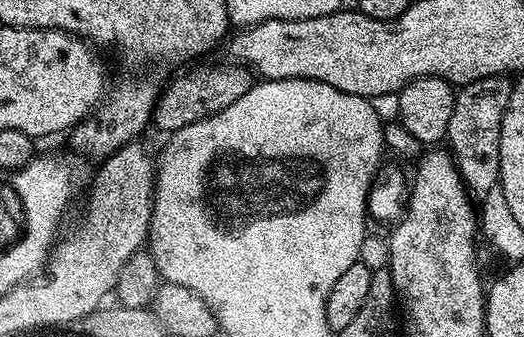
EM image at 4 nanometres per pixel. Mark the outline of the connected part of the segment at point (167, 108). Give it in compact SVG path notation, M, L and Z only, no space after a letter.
M237 63L225 64L219 69L206 69L203 73L186 73L183 77L176 78L167 89L165 86L159 92L158 102L154 105L153 128L163 129L163 134L166 135L180 131L180 127L222 111L224 107L228 107L228 103L236 103L240 95L247 93L256 84L251 70Z

